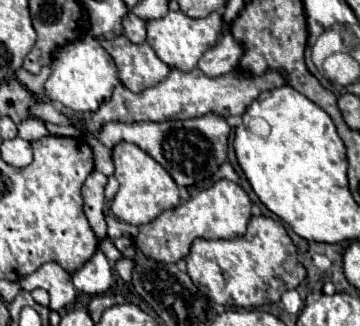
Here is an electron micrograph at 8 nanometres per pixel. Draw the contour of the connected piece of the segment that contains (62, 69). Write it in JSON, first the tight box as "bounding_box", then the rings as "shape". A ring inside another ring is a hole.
{"bounding_box":[45,36,119,112],"shape":[[[91,36],[73,40],[55,52],[51,62],[51,76],[45,82],[45,96],[51,102],[63,104],[71,112],[95,112],[101,102],[111,98],[113,88],[119,84],[117,68],[105,48]]]}

